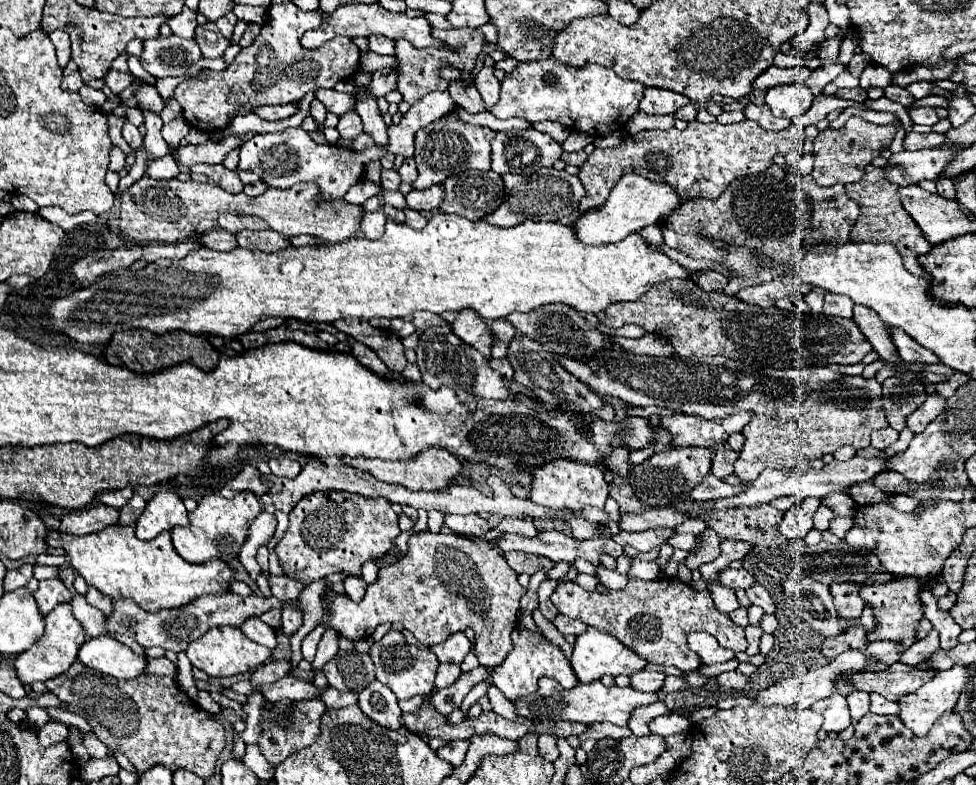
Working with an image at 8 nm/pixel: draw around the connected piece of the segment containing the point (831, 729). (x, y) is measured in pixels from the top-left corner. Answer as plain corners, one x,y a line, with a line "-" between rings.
832,693
830,697
814,703
812,711
820,713
824,717
822,729
826,733
840,733
852,723
850,711
848,711
848,705
846,705
846,697
842,697
840,693

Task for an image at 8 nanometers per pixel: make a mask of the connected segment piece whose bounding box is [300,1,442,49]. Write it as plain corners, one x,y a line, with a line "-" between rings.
346,3
346,5
340,5
332,15
328,15
320,27
316,29
310,29
302,35
300,43
302,47
306,49
316,49
320,47
322,43
334,39
336,35
344,35
344,37
366,37
366,35
374,35
374,33
380,33
388,39
406,39
410,41
414,47
442,47
442,43
438,43
432,35
430,35
430,23
424,19
424,17
408,17
406,13
392,13
392,11
386,11
380,3
372,3
372,5
364,5
364,3

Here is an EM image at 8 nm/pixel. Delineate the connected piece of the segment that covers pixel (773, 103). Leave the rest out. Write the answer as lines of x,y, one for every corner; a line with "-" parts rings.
778,85
766,93
766,105
772,109
772,115
790,121
806,113
812,105
812,99
814,95
810,95
810,89
804,85

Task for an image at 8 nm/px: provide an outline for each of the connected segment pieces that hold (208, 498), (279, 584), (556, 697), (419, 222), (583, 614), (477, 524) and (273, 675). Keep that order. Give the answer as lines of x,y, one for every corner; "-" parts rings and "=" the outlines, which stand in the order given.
250,491
238,493
232,499
226,499
218,493
210,493
198,501
198,509
190,513
188,527
174,527
172,529
172,543
176,553
188,563
206,563
212,559
220,559
224,563
232,563
238,559
242,545
248,537
248,525
260,513
258,497
=
270,575
268,577
270,581
270,589
272,589
272,595
276,599
280,599
282,603
292,603
298,593
302,591
302,583
296,581
296,579
290,579
290,577
276,577
276,575
=
542,677
538,681
538,691
534,695
528,695
526,699
512,701
516,707
516,715
524,719
534,719
534,721
578,721
578,723
600,723
600,721
610,721
614,725
628,725
632,709
640,705
650,705
656,703
658,695
656,693
642,693
634,691
632,687
604,687
600,681
592,681
588,685
578,683
574,689
564,689
558,685
556,679
=
406,209
404,213
406,213
406,221
404,221
404,223
406,223
408,227
412,227
412,229
424,229
424,227
426,227
428,219
426,219
422,213
412,211
412,209
=
630,579
624,589
610,591
608,595
602,595
598,591
588,593
572,581
558,585
558,589
552,593
552,603
562,615
580,619
586,625
614,635
630,651
644,657
652,665
674,665
682,671
696,671
700,667
698,657
686,645
686,637
692,631
706,631
714,635
720,647
732,649
734,653
746,651
744,627
736,625
728,613
718,611
710,591
694,591
690,585
676,579
=
446,515
444,525
458,535
476,535
482,537
490,527
480,515
=
272,659
270,663
258,667
258,671
250,677
250,681
254,685
266,685
266,683
274,683
282,677
286,677
290,673
292,665
288,659

